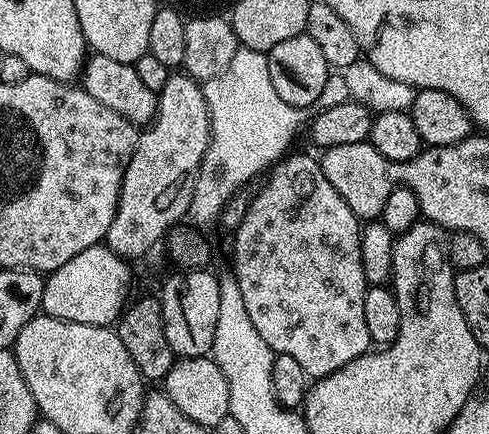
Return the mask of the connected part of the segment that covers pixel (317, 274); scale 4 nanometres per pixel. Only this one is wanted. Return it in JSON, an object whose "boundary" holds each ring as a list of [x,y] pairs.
{"boundary":[[[295,154],[286,157],[264,179],[264,181],[266,180],[265,187],[257,195],[255,193],[252,195],[243,220],[238,224],[236,230],[232,231],[233,267],[231,267],[231,272],[237,279],[239,292],[243,296],[247,312],[251,315],[251,324],[255,324],[259,336],[263,336],[263,340],[267,340],[274,355],[291,356],[302,366],[303,372],[309,375],[310,379],[316,380],[325,378],[331,372],[343,368],[343,364],[351,364],[351,360],[368,354],[371,350],[371,343],[367,336],[367,323],[363,317],[363,296],[367,289],[367,283],[363,276],[363,256],[359,252],[362,223],[353,215],[351,208],[347,208],[343,196],[339,196],[339,192],[335,192],[335,188],[331,188],[331,180],[327,180],[327,176],[323,176],[320,161],[316,157],[312,158],[309,154]]]}

